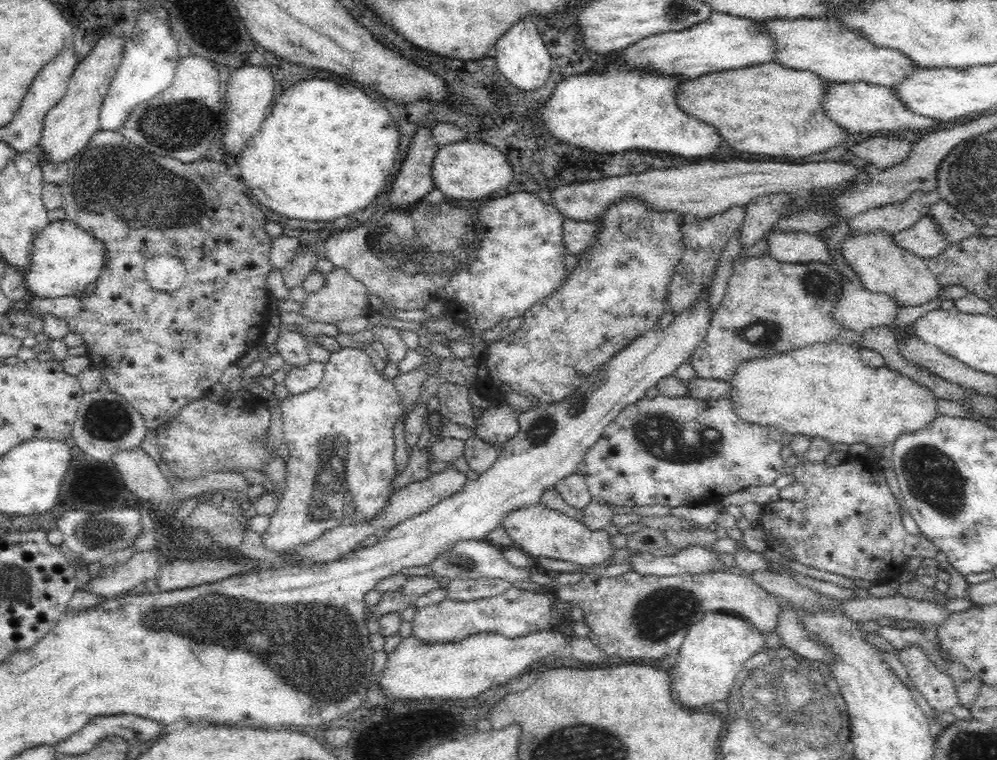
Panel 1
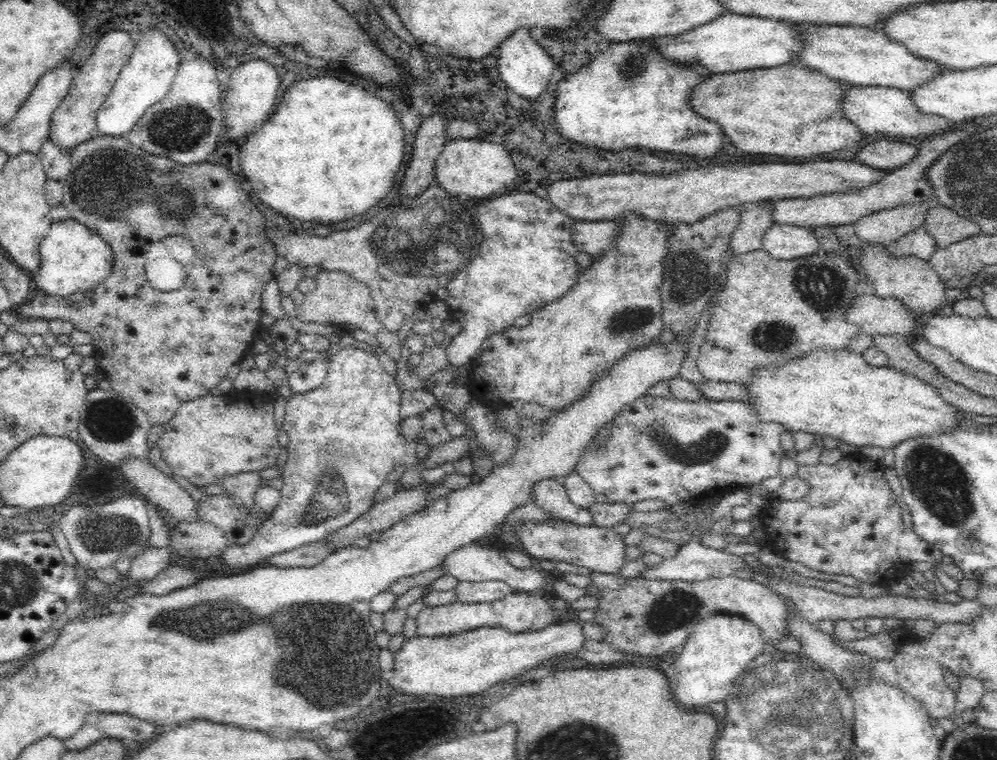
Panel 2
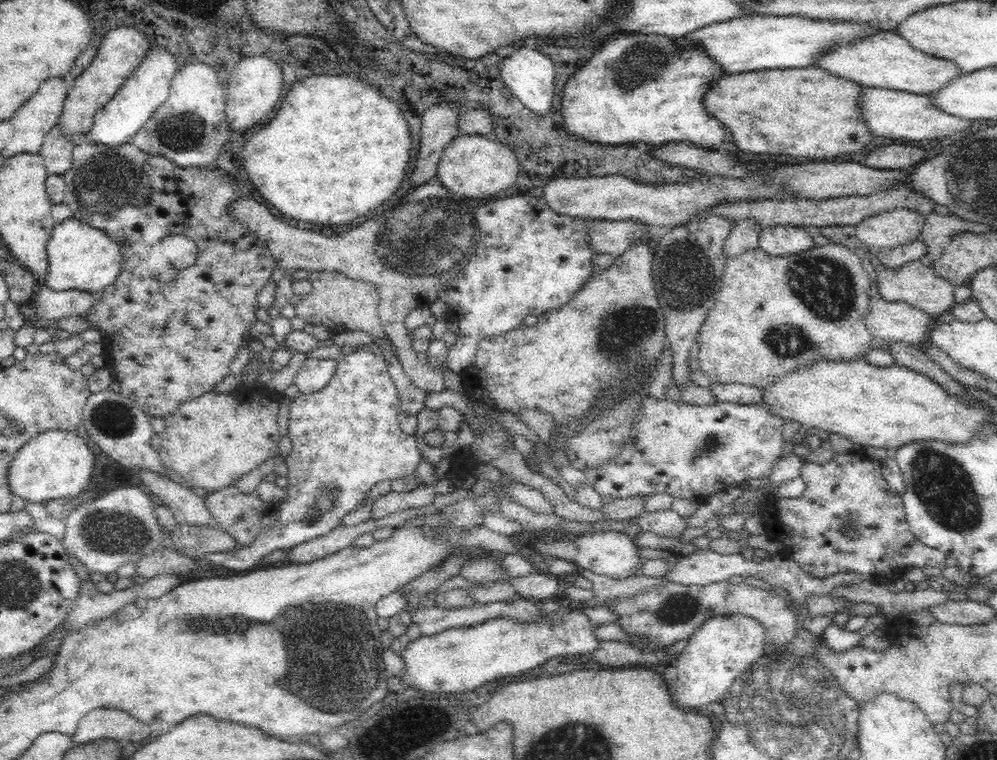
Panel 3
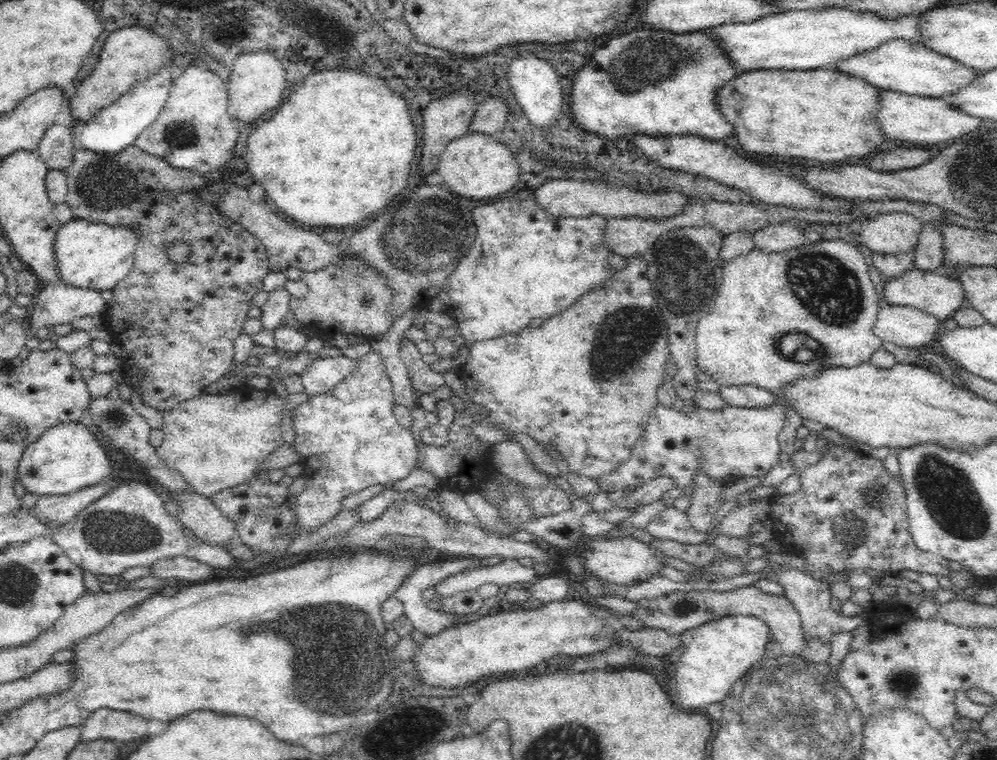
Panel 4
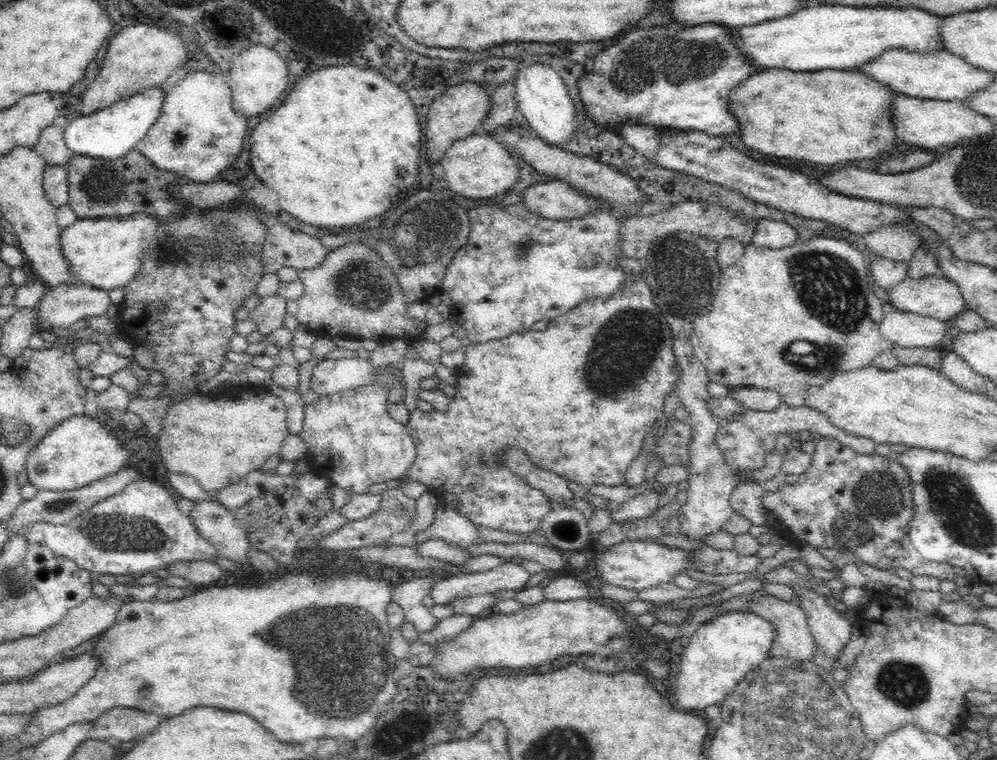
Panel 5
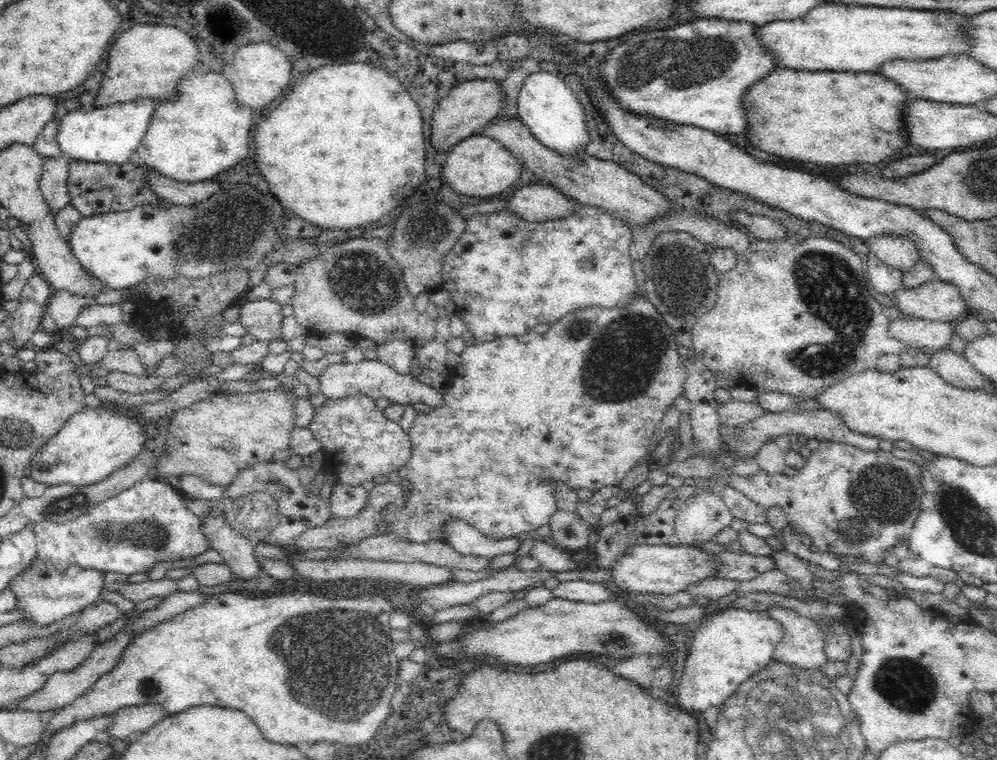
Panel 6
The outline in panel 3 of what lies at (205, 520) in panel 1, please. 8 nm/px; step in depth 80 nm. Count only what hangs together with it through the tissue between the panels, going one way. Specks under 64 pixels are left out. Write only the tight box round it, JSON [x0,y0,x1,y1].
[205,484,283,547]

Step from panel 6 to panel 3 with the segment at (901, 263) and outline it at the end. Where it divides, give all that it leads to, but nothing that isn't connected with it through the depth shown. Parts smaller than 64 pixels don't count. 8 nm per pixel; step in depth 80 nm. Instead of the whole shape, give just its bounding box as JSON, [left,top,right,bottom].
[856,209,925,250]

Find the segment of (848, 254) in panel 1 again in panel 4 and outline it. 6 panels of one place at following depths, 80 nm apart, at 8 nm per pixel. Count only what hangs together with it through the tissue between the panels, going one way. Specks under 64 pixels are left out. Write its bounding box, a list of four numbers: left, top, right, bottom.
[883,269,966,322]

